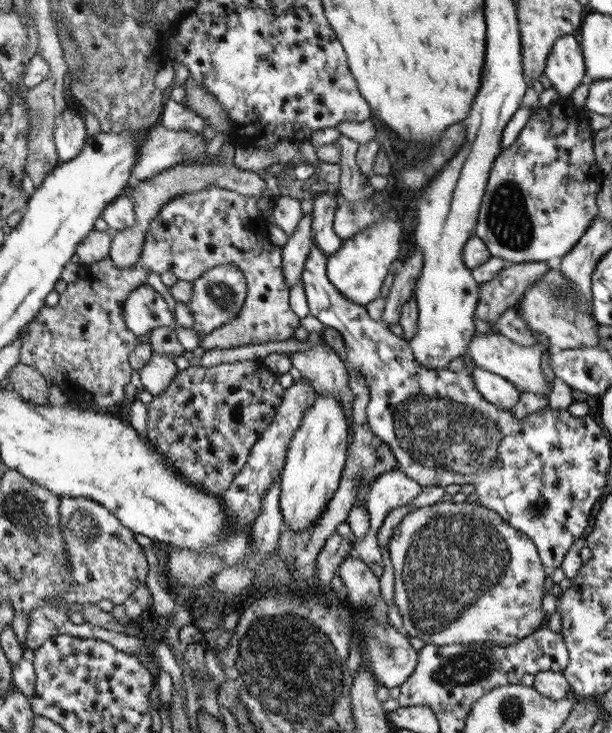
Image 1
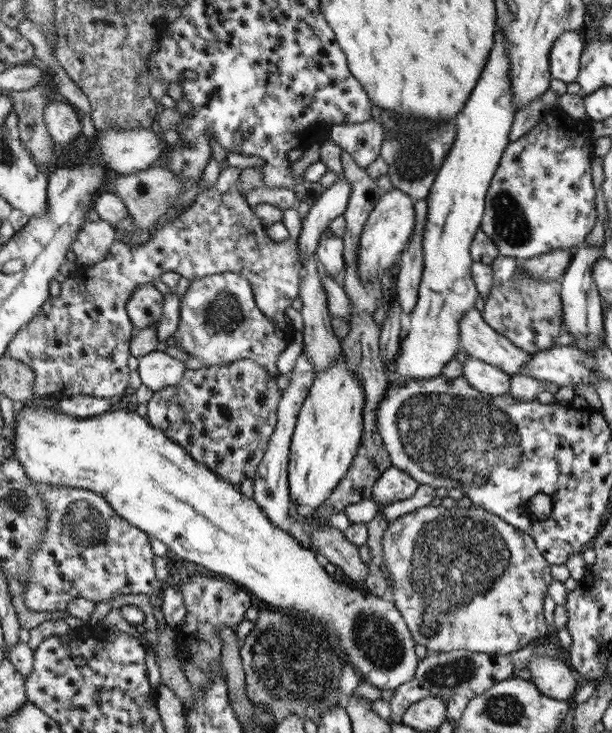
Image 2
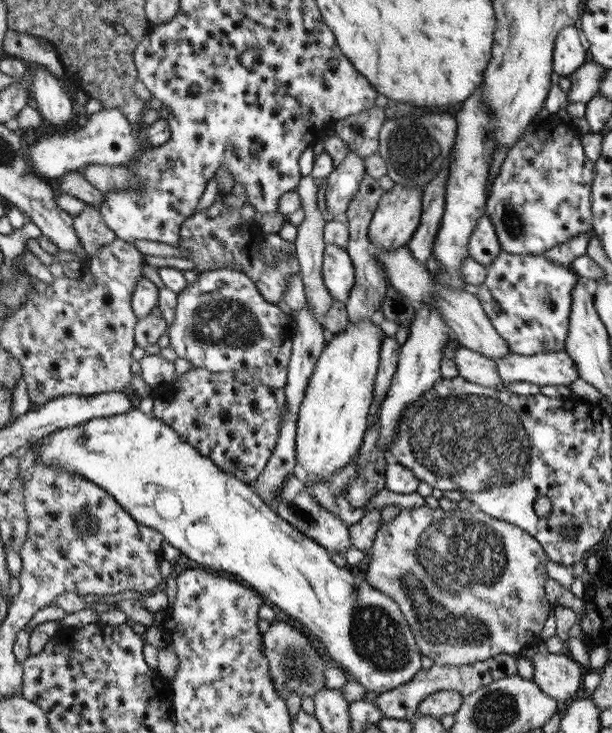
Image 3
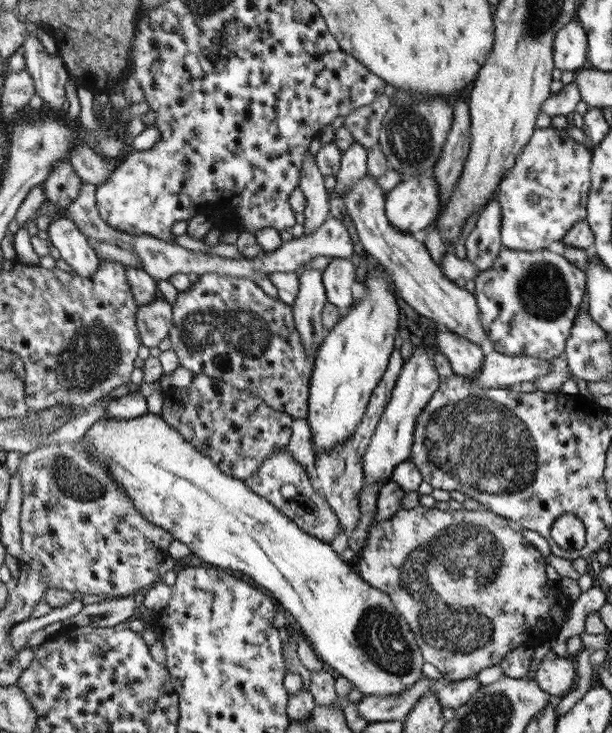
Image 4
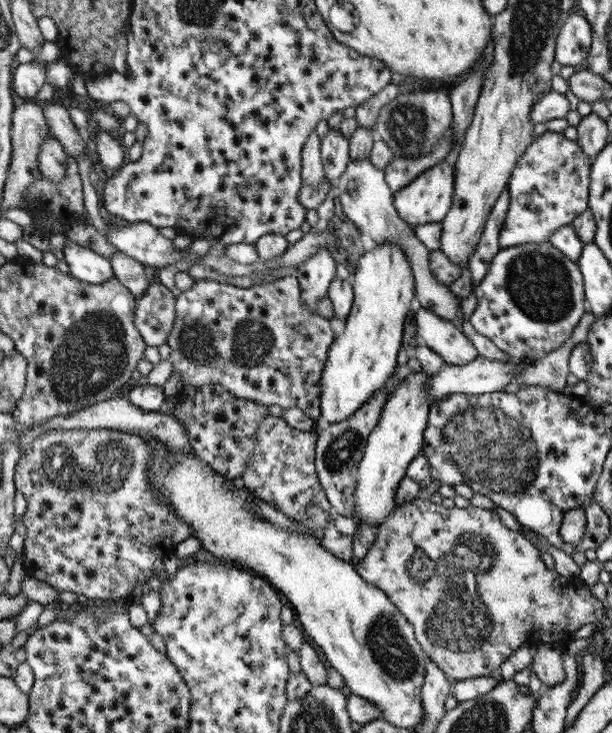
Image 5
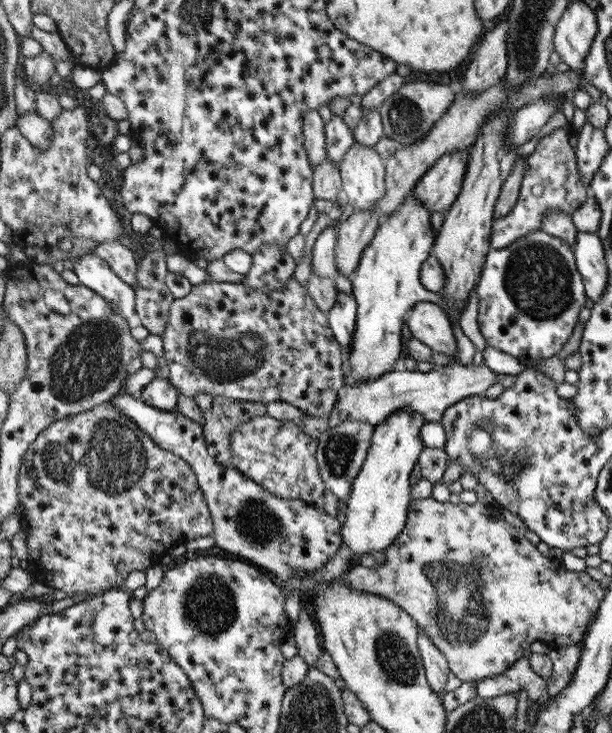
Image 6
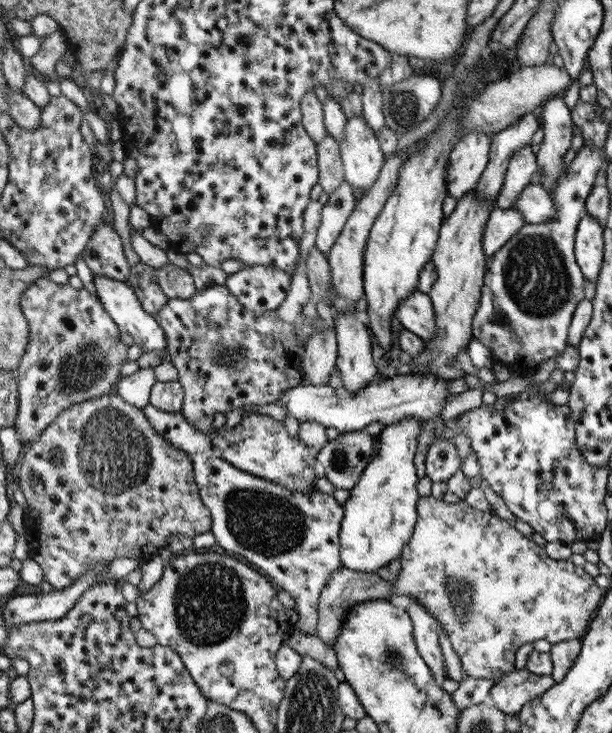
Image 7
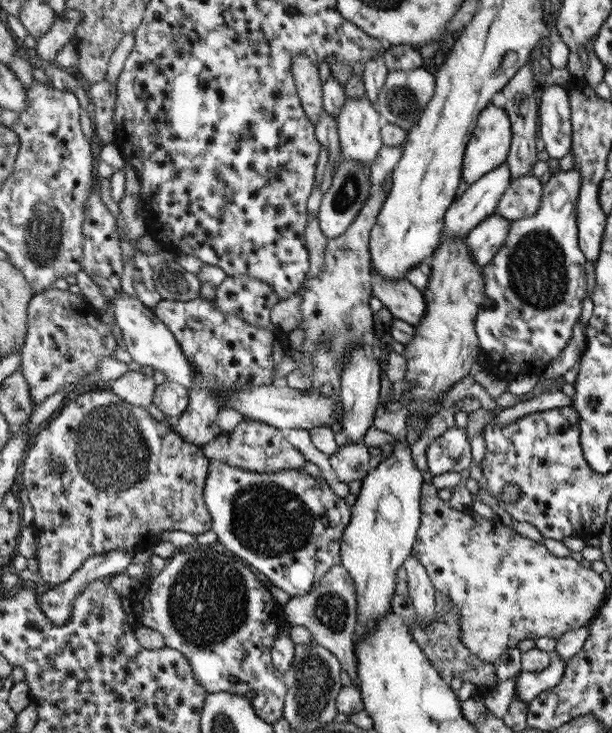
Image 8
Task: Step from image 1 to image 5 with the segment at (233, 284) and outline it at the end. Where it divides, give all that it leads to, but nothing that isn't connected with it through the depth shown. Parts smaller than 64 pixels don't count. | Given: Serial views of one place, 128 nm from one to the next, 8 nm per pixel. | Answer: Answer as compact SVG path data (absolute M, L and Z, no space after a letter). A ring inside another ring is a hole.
M296 274L278 278L274 281L262 282L248 287L239 287L233 284L218 282L212 279L202 279L196 281L188 290L178 292L175 298L175 319L173 329L165 342L170 346L170 362L172 362L173 370L179 375L182 384L188 384L192 387L208 386L217 383L218 386L224 386L229 390L229 394L238 398L253 399L256 403L264 406L280 406L282 409L299 408L304 415L310 419L321 420L322 410L320 408L320 396L322 396L322 370L326 368L326 360L330 345L335 339L334 332L330 329L330 320L311 312L305 307L301 300L301 283Z

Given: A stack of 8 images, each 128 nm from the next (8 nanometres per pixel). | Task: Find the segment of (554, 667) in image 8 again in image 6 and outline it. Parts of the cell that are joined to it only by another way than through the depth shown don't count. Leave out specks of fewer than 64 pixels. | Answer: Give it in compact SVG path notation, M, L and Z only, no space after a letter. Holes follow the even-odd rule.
M520 657L508 670L493 677L476 681L476 694L480 698L494 698L503 694L526 690L529 701L541 700L546 692L547 679L538 676L529 665L528 657Z

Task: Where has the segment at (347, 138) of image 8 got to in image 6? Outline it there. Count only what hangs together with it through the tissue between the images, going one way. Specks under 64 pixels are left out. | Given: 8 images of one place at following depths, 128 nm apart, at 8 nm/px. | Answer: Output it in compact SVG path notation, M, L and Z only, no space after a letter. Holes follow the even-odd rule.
M354 141L339 169L341 189L353 211L368 210L385 197L386 162L374 147Z

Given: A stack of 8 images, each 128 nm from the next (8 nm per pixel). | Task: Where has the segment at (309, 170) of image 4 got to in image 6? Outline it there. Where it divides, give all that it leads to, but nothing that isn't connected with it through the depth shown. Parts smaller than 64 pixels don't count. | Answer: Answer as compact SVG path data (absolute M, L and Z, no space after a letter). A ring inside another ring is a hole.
M318 109L310 110L304 115L303 144L309 163L314 169L327 158L324 127L324 121L322 121Z

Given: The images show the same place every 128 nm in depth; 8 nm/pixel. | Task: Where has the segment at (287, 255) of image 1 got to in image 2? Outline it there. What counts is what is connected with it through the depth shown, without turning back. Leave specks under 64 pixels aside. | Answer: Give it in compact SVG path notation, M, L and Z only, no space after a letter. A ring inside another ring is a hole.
M340 175L340 179L322 193L310 207L307 216L301 220L298 245L302 263L309 252L315 252L318 248L321 234L331 220L343 214L350 200L350 193L350 183Z

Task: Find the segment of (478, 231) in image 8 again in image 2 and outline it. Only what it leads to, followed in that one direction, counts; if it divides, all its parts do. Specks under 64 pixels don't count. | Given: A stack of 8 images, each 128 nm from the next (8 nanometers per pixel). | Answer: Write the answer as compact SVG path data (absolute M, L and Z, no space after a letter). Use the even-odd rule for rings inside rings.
M559 106L557 108L545 109L536 126L518 140L508 143L498 168L495 170L488 194L486 194L485 211L481 220L481 229L486 233L488 238L492 239L500 255L523 260L546 254L552 250L568 250L569 248L574 250L584 242L586 236L590 234L590 231L594 228L594 224L596 224L596 203L594 203L596 190L592 185L592 173L590 169L590 164L593 161L591 146L595 139L588 121L571 117Z

